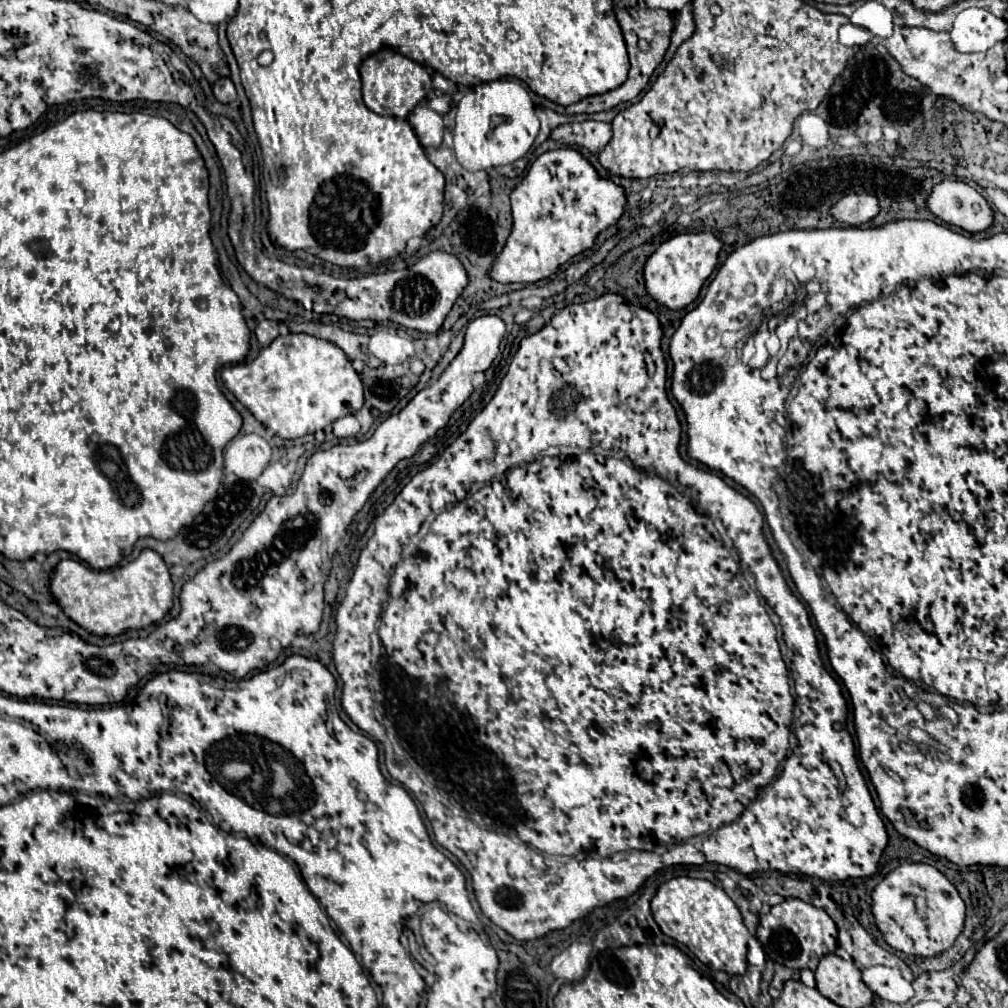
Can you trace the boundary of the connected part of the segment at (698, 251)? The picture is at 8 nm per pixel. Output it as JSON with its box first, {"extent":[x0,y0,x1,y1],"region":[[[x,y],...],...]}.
{"extent":[643,232,721,310],"region":[[[711,232],[699,234],[677,234],[663,242],[645,262],[643,278],[647,294],[669,310],[681,310],[689,306],[697,296],[705,280],[717,266],[717,254],[721,250],[721,242]]]}

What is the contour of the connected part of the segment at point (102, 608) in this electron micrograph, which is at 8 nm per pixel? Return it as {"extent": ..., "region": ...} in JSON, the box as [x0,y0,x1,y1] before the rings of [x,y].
{"extent":[51,548,173,636],"region":[[[151,548],[115,570],[91,570],[79,560],[61,560],[51,578],[51,592],[63,612],[99,636],[117,636],[129,628],[147,628],[167,616],[173,606],[173,582],[163,556]]]}

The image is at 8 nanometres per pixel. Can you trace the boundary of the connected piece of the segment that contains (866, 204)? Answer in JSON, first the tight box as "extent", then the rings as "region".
{"extent":[831,194,881,226],"region":[[[847,194],[831,208],[833,218],[849,226],[867,224],[879,212],[881,212],[881,204],[879,198],[873,194]]]}

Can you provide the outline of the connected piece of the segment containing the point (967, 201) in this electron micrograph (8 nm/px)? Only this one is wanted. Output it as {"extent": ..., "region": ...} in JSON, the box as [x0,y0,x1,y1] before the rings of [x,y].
{"extent":[927,180,993,232],"region":[[[941,180],[927,196],[927,208],[939,220],[967,232],[981,232],[993,224],[987,200],[961,180]]]}

